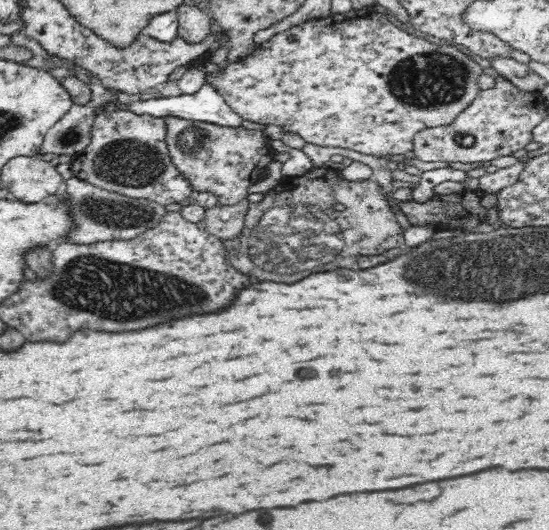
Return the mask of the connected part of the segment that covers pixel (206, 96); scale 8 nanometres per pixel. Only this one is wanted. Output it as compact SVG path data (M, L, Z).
M204 74L202 86L192 94L158 97L148 100L140 100L133 97L132 102L126 106L126 110L138 115L148 114L154 118L178 117L193 121L208 121L226 126L240 125L242 122L241 116L236 114L225 103L222 95L218 92L218 87L212 81L208 81L205 78L206 75Z

